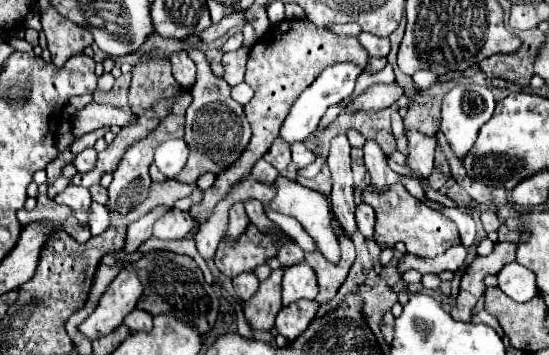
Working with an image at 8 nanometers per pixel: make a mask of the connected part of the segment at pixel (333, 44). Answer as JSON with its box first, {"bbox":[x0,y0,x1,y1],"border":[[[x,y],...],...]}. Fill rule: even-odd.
{"bbox":[189,20,369,236],"border":[[[285,20],[281,24],[273,24],[253,44],[251,54],[249,54],[249,62],[247,62],[247,72],[245,72],[245,82],[255,90],[255,96],[245,106],[245,116],[253,128],[253,138],[251,138],[249,146],[245,148],[245,152],[241,154],[241,158],[229,170],[221,172],[217,176],[215,184],[203,192],[201,204],[191,206],[189,214],[193,214],[193,220],[197,222],[197,226],[193,226],[191,236],[195,236],[199,226],[209,220],[217,202],[227,198],[229,190],[233,190],[233,186],[237,182],[241,182],[241,178],[245,178],[251,172],[255,160],[259,160],[269,150],[271,142],[279,136],[279,128],[281,128],[289,108],[293,106],[295,98],[307,86],[311,86],[311,82],[317,78],[317,74],[321,74],[321,70],[325,70],[327,66],[339,64],[339,62],[357,62],[365,70],[367,62],[369,62],[369,54],[357,42],[357,38],[349,38],[349,36],[339,38],[339,36],[335,36],[323,28],[313,26],[313,24],[305,26],[303,20],[289,20],[287,28],[285,28]]]}

